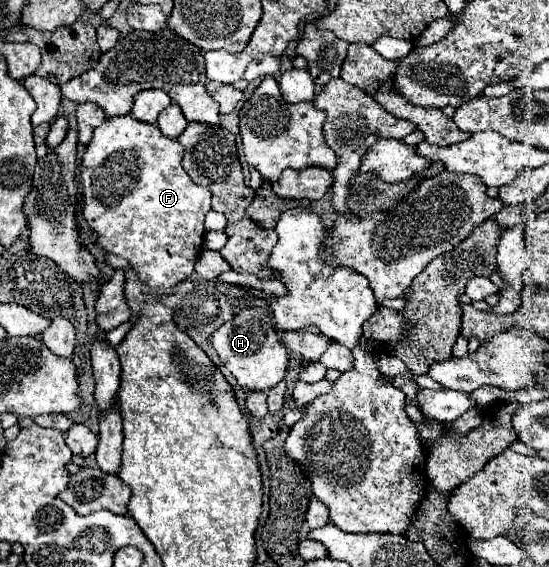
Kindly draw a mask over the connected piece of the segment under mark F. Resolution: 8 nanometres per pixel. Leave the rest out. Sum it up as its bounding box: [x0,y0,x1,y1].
[81,114,211,286]

